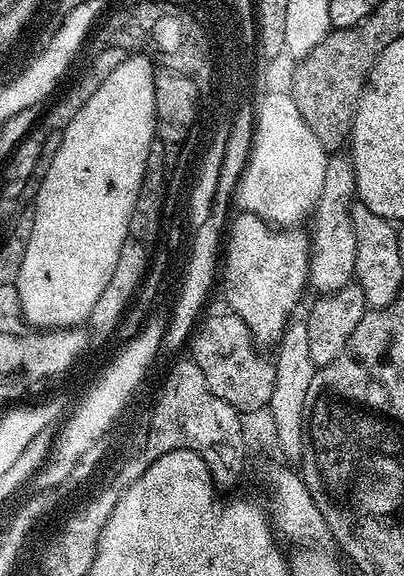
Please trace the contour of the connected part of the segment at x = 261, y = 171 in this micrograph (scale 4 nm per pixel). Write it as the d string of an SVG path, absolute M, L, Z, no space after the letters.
M266 95L259 98L249 161L246 163L245 171L235 192L234 201L237 208L245 214L260 216L274 227L290 229L301 224L298 222L304 216L307 218L319 201L320 192L324 187L328 159L329 154L326 148L320 145L312 129L308 128L307 122L300 116L295 99L282 95Z

